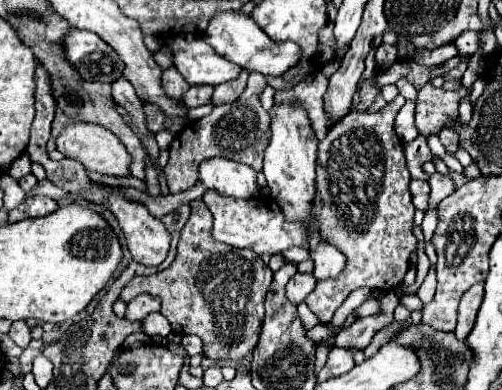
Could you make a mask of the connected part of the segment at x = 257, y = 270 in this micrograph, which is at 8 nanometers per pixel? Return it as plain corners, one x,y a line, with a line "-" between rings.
193,200
191,216
189,216
185,228
181,230
179,252
177,252
177,258
173,260
173,264
167,270
157,272
153,276
135,276
121,290
119,298
123,302
129,302
143,292
159,296
163,302
163,308
161,308
163,316
171,322
171,328
175,330
175,333
180,335
197,334
203,340
205,356
213,358
215,362
239,360
245,354
249,354
257,344
261,320
263,320
263,302
265,302
265,296
271,288
273,272
261,260
261,256
257,256
255,252
239,250
239,248
227,246
223,242
217,242
213,238
211,230
213,230
213,214
209,212
209,208
205,206
203,200

